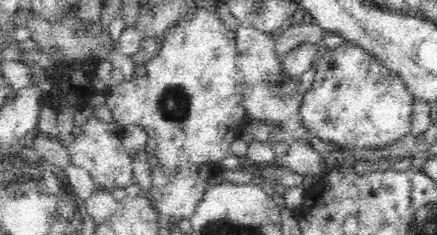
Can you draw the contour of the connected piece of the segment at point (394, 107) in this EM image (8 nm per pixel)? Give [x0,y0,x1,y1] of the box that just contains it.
[301,41,414,148]

